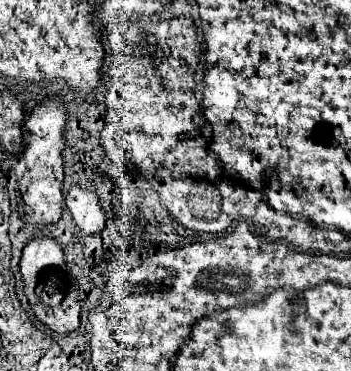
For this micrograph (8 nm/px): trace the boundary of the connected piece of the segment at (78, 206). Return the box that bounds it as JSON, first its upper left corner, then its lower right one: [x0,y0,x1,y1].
[66,187,106,235]

